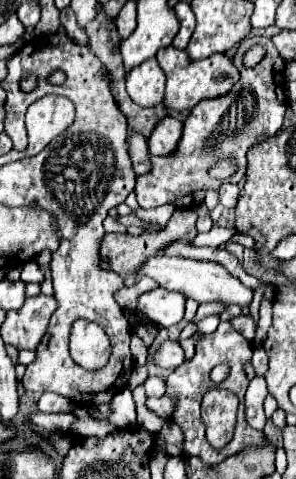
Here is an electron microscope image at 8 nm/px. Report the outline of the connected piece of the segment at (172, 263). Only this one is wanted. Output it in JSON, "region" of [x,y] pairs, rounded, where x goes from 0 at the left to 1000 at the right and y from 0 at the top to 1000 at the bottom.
{"region":[[[503,537],[476,562],[463,566],[470,574],[510,578],[530,587],[537,599],[571,603],[571,608],[611,608],[625,612],[639,624],[659,624],[672,633],[693,628],[726,628],[747,624],[767,637],[841,637],[855,624],[855,608],[841,599],[828,599],[807,582],[794,582],[774,566],[760,566],[747,553],[720,553],[720,549],[693,549],[693,545],[652,545],[652,541],[618,541],[618,537]]]}

